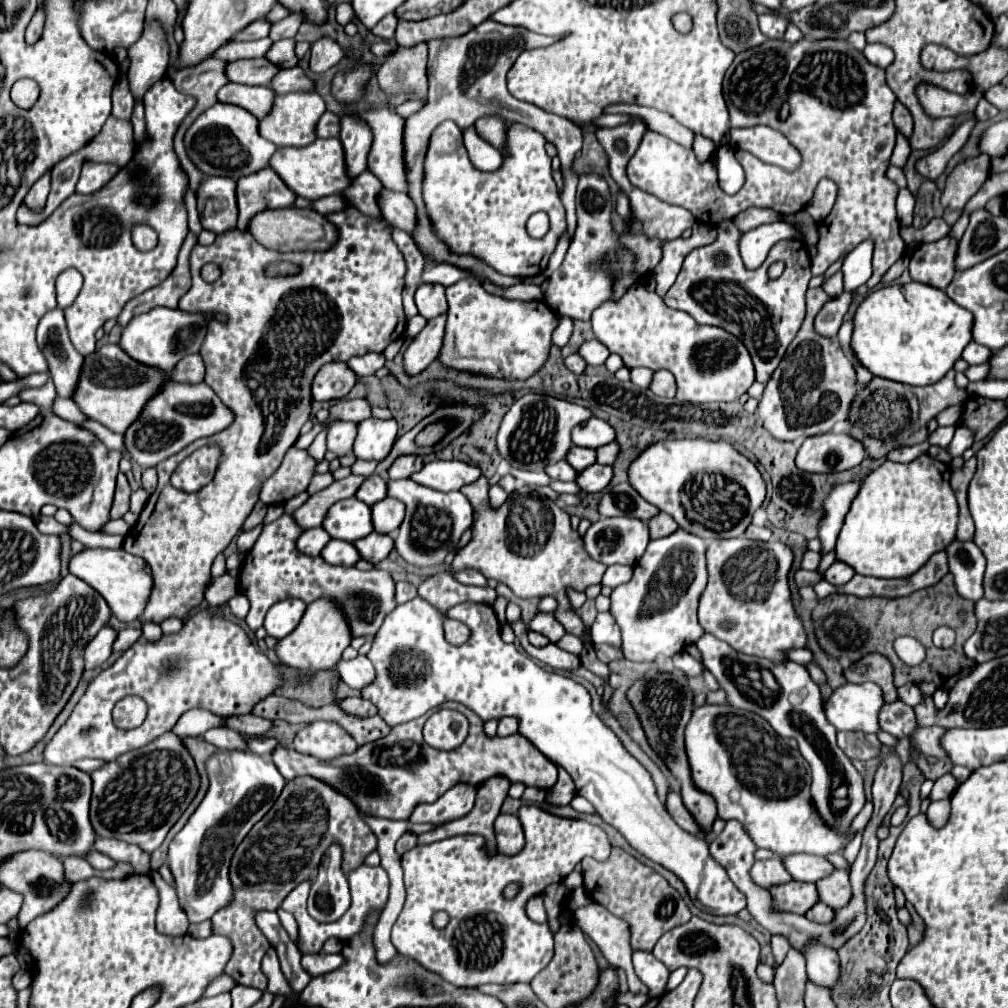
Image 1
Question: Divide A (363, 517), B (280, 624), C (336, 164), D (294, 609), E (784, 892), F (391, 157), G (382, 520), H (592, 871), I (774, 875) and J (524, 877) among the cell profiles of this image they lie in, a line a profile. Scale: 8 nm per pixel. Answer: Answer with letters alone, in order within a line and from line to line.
A
B D
C
E
F
G
H
I
J

